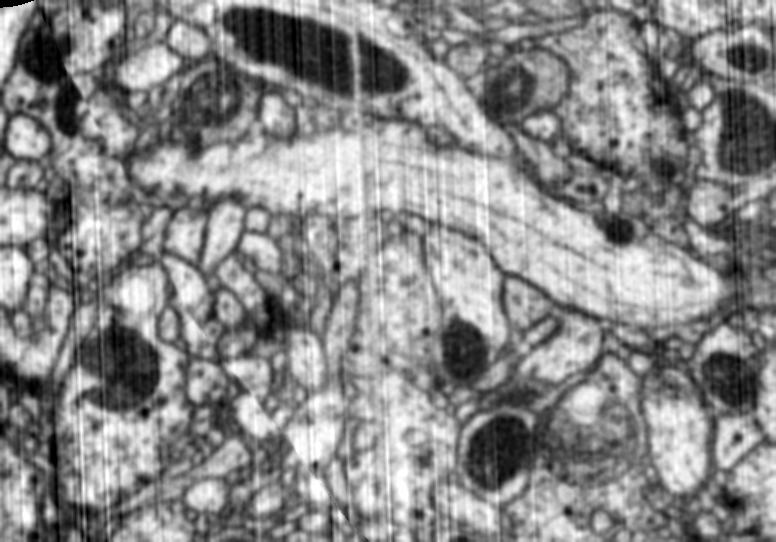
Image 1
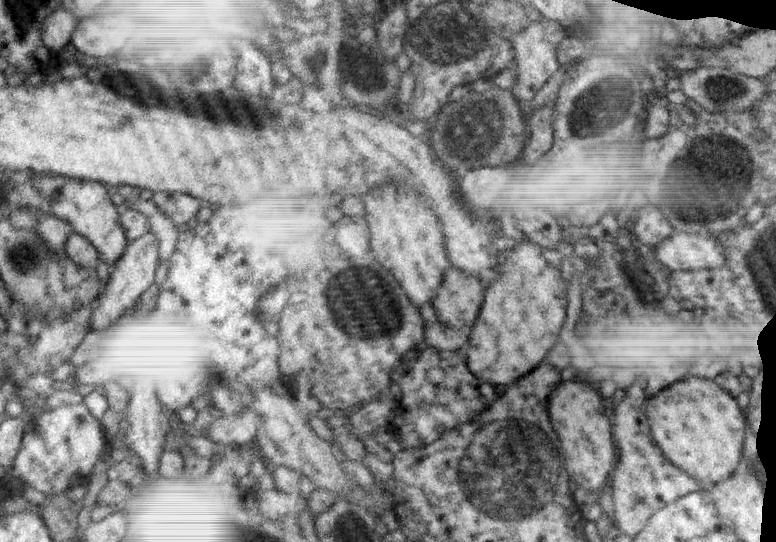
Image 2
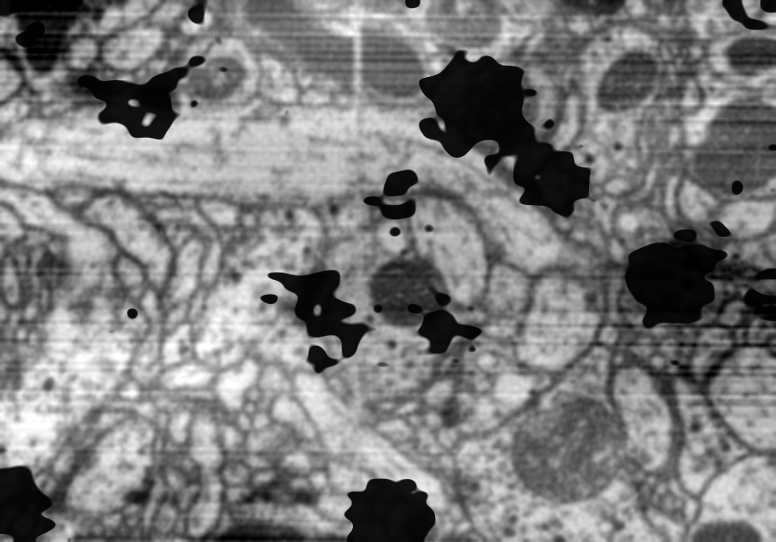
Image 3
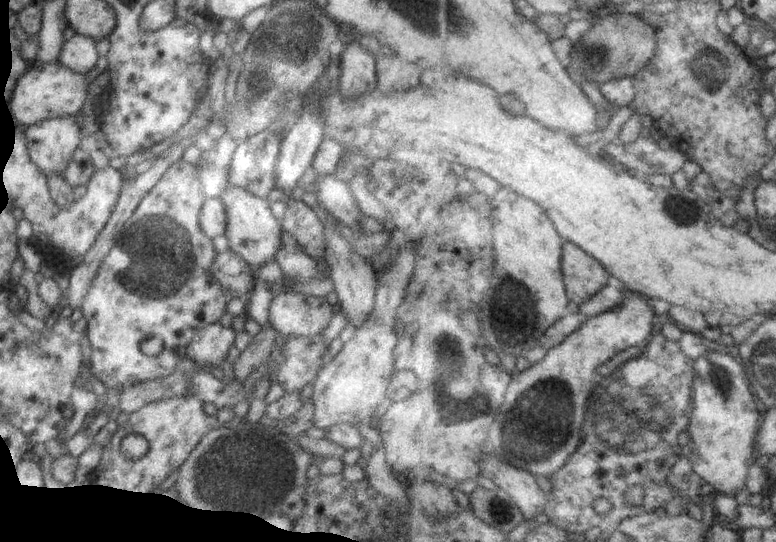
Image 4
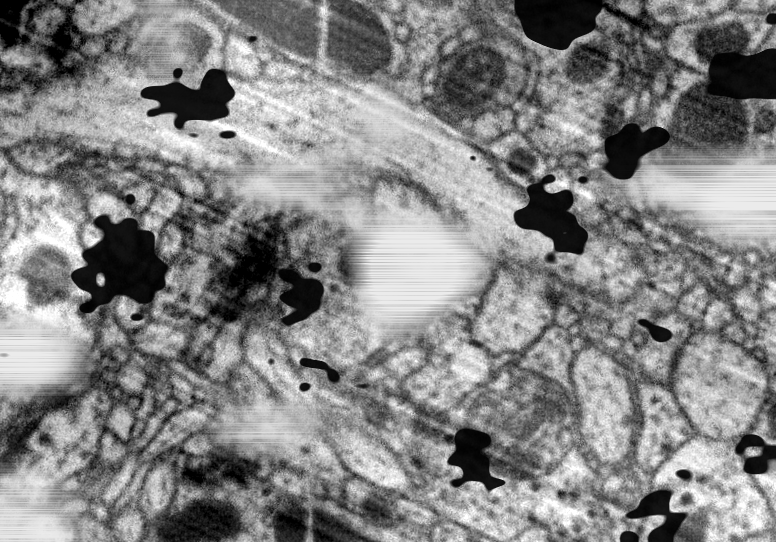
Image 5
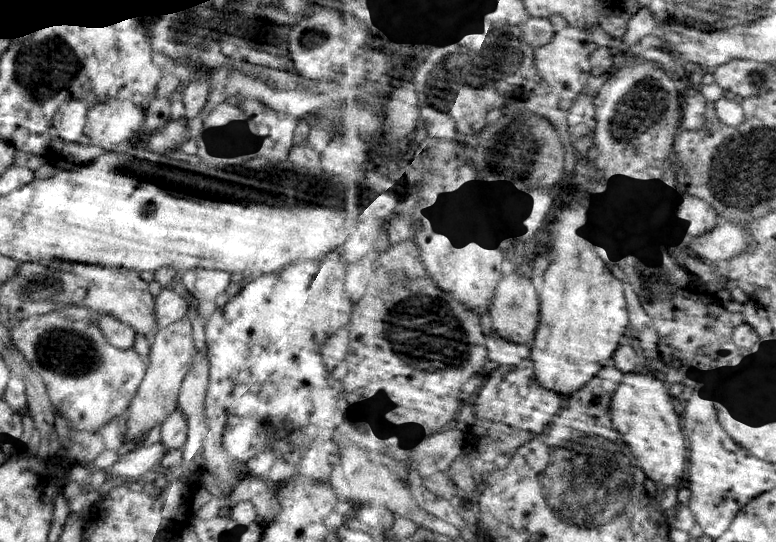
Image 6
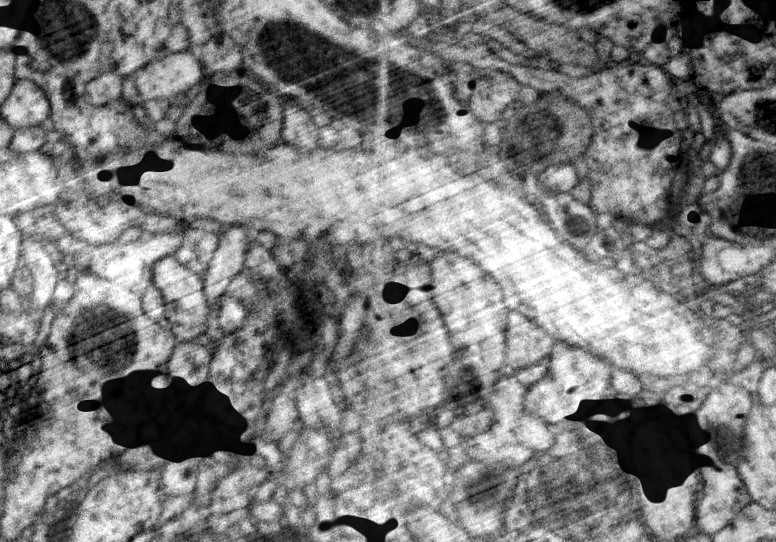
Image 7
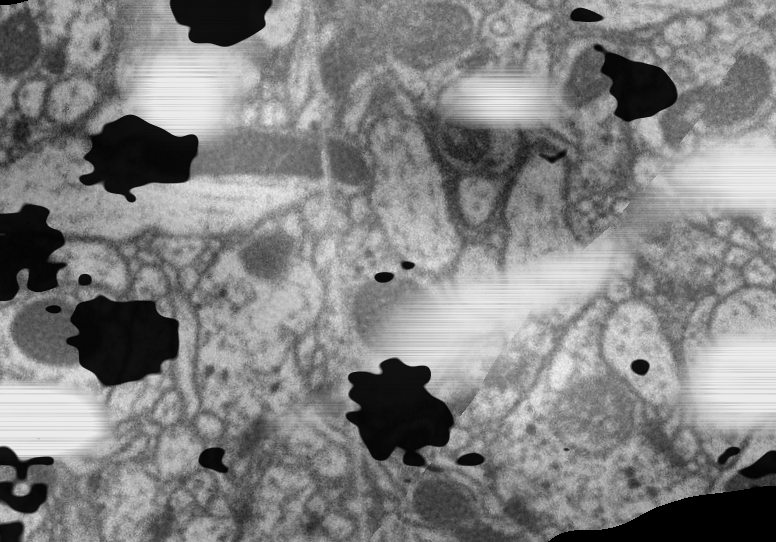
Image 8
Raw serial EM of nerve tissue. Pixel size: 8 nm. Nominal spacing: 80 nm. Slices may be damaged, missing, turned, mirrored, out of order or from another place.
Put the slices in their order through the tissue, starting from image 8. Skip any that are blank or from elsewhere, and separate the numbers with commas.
8, 6, 2, 3, 5, 7, 1, 4

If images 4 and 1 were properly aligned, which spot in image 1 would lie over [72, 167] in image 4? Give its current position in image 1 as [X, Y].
[26, 288]

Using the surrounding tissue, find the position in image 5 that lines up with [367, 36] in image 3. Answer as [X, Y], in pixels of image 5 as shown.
[333, 7]

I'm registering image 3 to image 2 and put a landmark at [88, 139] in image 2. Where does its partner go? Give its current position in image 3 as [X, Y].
[121, 155]

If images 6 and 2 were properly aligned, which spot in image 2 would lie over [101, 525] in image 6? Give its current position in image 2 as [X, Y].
[40, 433]

